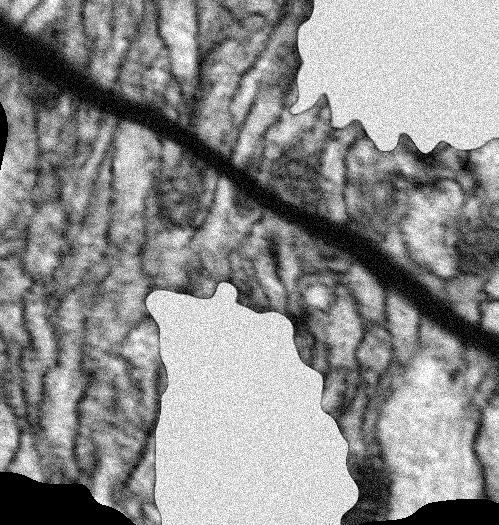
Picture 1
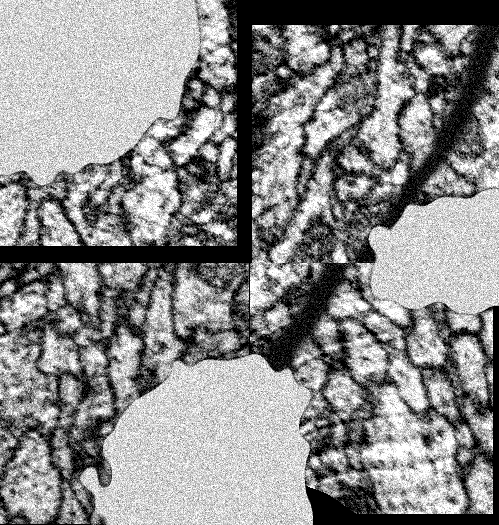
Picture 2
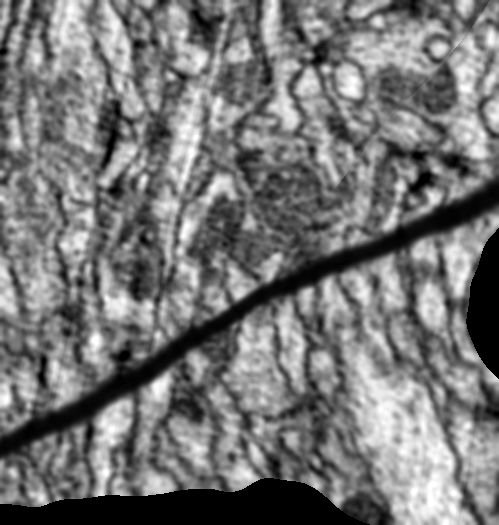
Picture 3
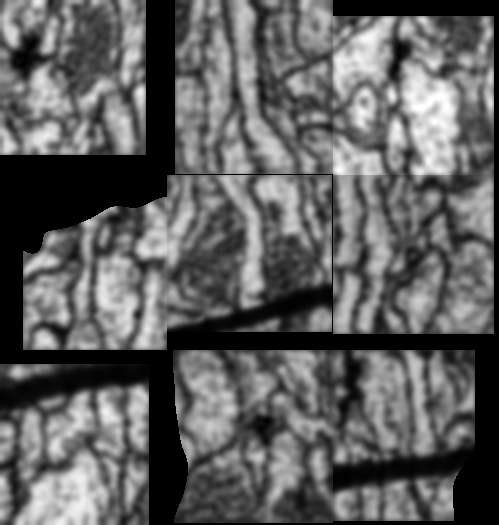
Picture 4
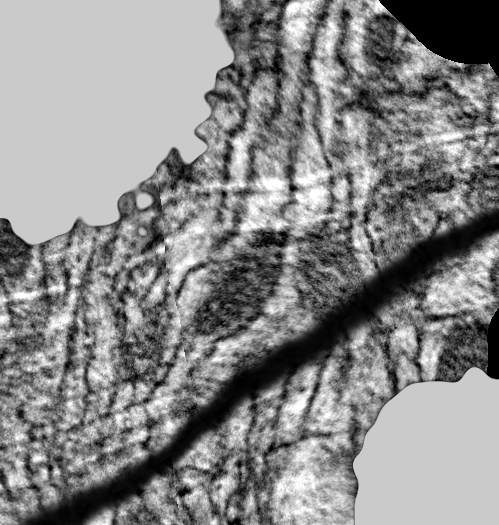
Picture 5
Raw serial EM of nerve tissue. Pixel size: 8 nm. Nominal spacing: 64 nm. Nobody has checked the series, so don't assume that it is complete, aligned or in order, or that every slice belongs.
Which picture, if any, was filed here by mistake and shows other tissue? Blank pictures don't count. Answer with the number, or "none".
none

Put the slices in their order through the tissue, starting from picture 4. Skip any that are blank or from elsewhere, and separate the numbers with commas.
4, 5, 1, 2, 3

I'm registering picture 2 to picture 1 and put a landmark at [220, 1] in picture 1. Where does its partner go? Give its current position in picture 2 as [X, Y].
[275, 55]

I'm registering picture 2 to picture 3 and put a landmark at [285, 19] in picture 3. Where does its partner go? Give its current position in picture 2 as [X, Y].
[402, 38]

